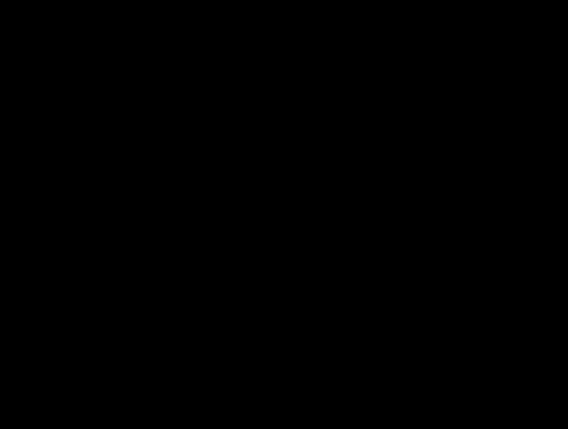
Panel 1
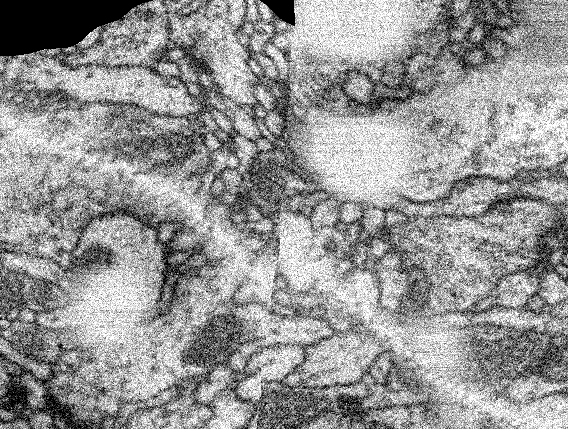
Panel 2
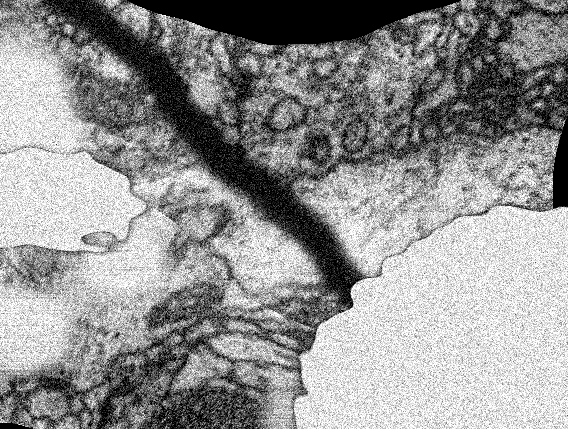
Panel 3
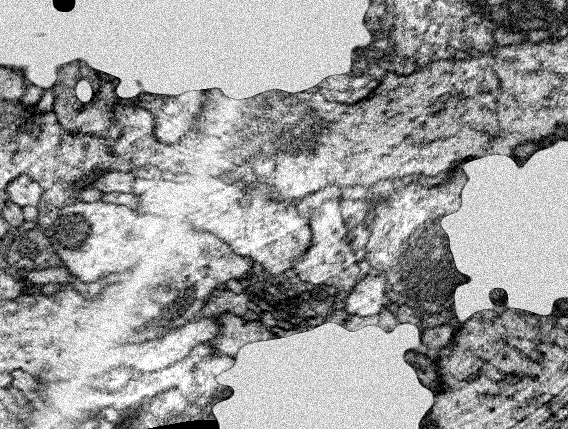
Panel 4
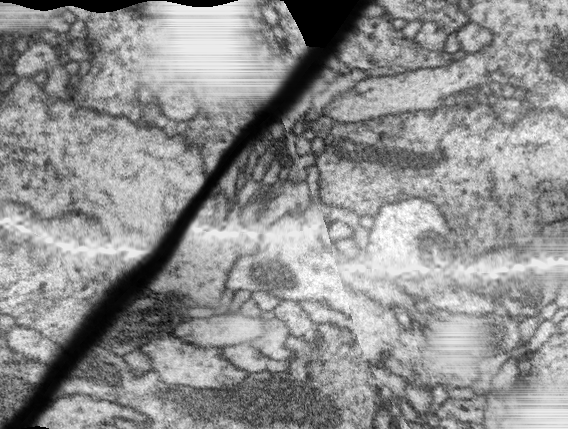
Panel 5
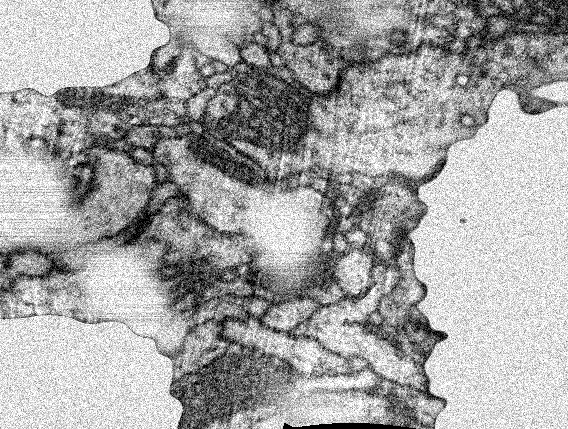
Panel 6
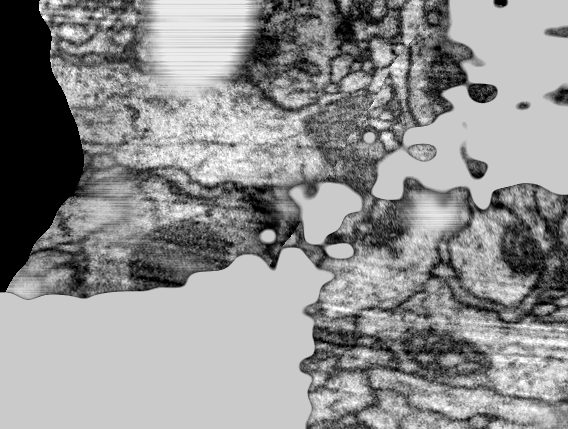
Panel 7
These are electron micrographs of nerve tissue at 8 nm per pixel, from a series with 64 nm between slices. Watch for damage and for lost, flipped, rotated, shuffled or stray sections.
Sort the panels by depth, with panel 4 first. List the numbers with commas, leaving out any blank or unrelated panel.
4, 7, 6, 3, 2, 5

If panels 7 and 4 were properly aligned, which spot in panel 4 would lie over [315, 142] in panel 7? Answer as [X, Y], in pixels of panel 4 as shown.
[332, 139]

